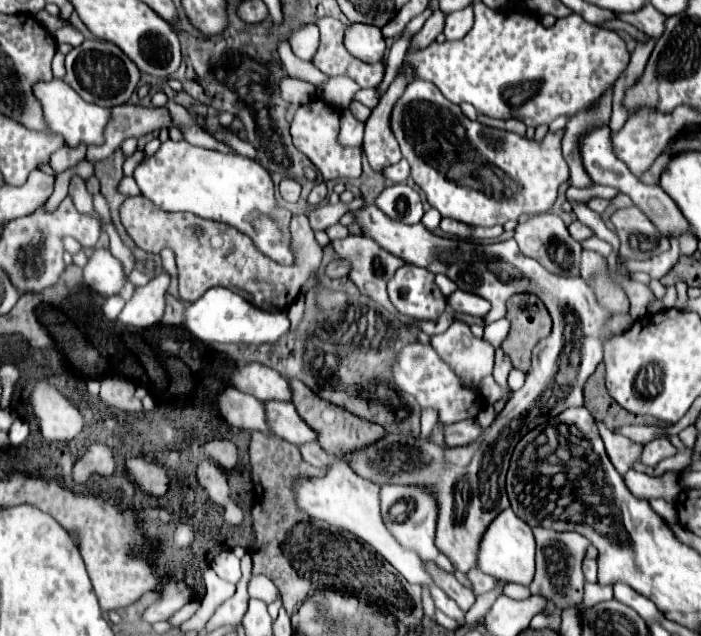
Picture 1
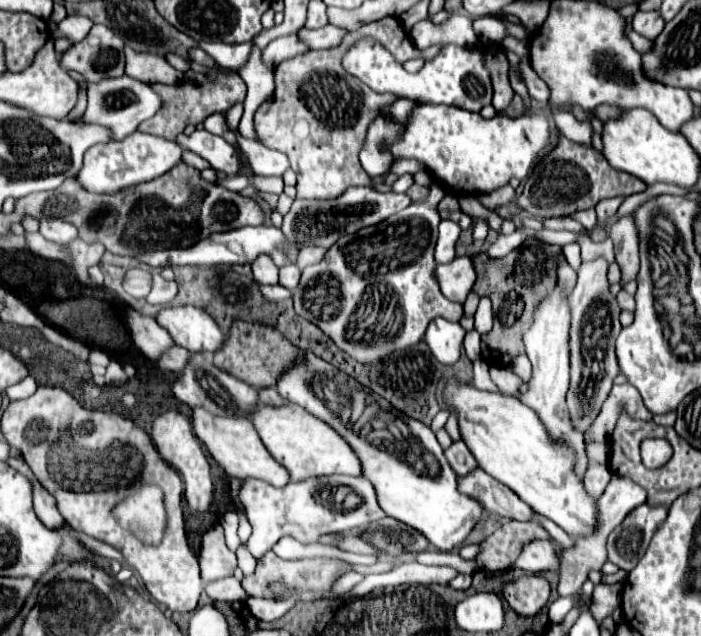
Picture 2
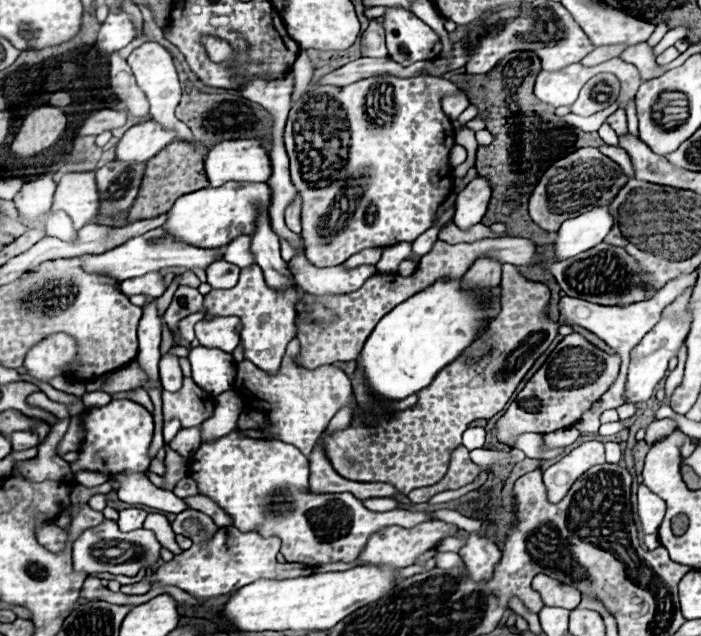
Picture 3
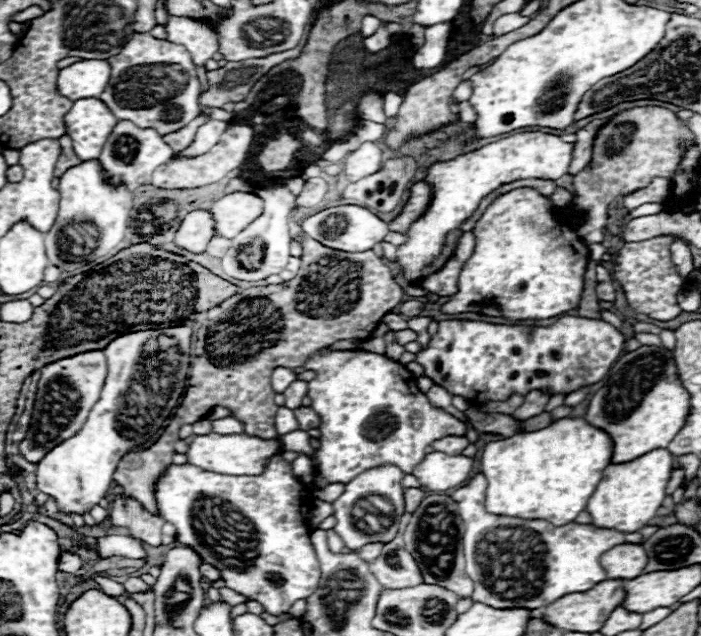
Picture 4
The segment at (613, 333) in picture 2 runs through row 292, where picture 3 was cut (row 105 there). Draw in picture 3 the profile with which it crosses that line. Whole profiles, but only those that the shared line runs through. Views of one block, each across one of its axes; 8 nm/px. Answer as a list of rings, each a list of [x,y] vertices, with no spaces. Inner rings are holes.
[[[596,74],[584,84],[578,100],[570,106],[570,110],[578,116],[592,116],[616,102],[618,94],[620,82],[614,74]]]

